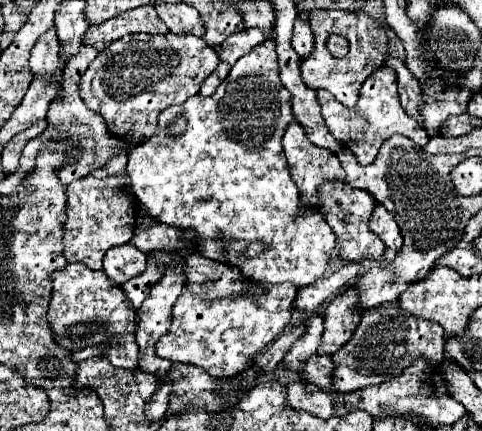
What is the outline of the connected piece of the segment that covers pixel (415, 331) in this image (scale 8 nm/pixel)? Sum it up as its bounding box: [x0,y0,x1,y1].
[332,304,444,392]

